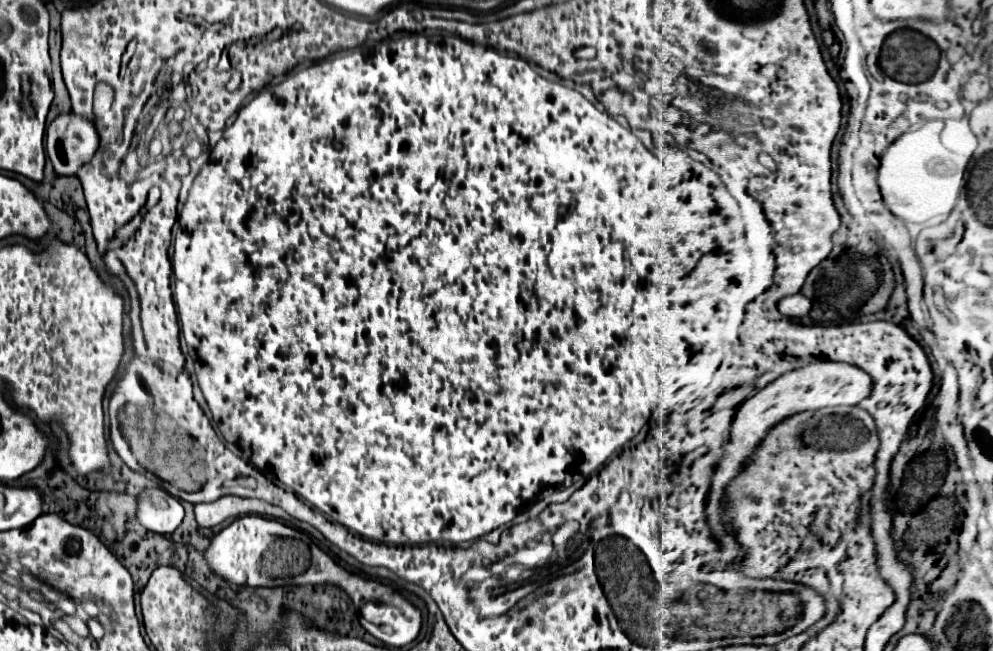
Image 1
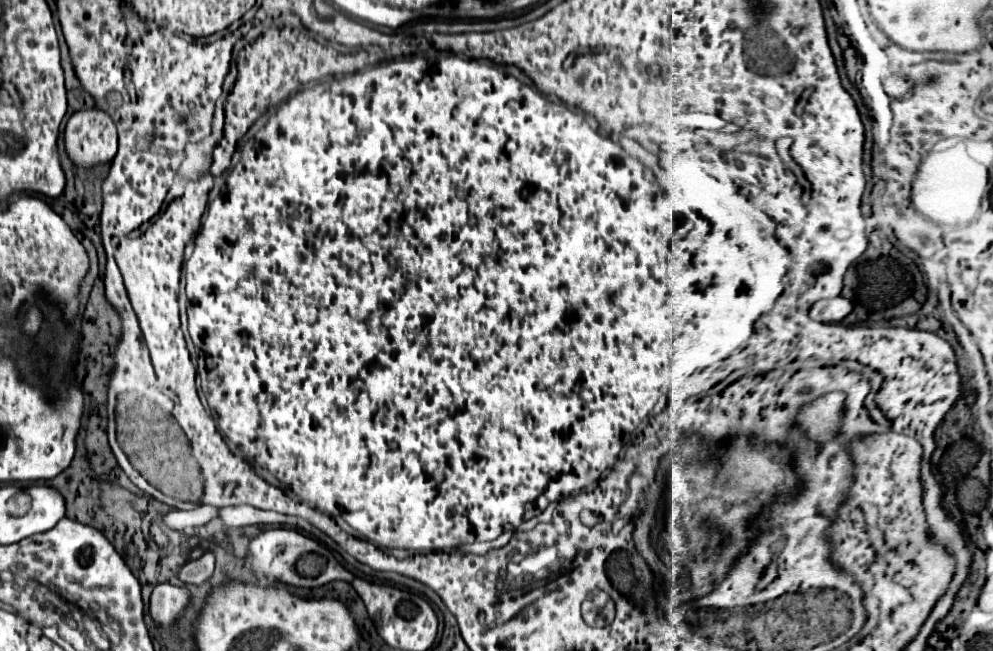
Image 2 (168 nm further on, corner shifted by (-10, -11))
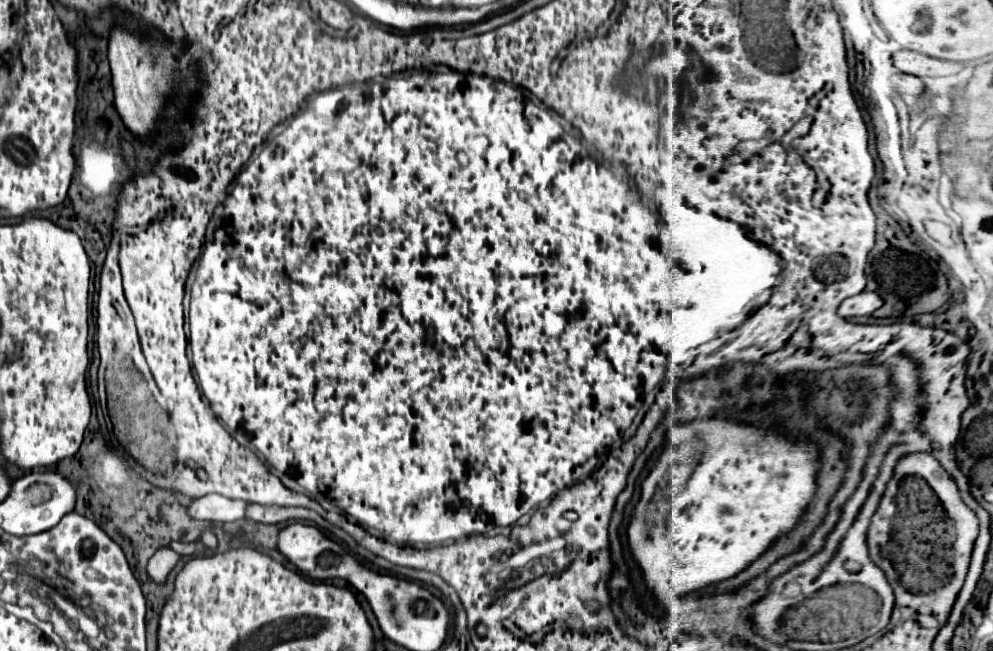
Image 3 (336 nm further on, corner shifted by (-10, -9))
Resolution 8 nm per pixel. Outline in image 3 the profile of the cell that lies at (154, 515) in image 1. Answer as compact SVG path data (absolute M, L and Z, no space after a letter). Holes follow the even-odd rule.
M204 495L190 503L188 515L198 521L210 521L210 523L226 523L236 521L244 517L246 501L228 499L222 495Z

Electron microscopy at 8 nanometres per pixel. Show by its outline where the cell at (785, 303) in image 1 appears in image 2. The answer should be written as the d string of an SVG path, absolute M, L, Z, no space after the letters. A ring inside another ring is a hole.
M836 297L836 299L824 299L814 303L814 307L810 309L810 317L822 323L840 323L852 311L854 311L854 303L850 299Z

